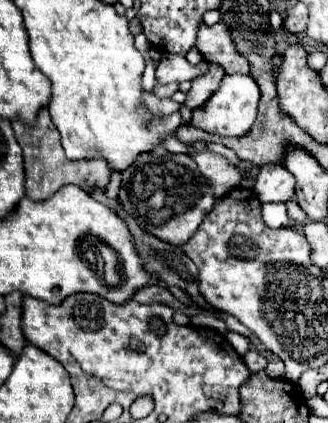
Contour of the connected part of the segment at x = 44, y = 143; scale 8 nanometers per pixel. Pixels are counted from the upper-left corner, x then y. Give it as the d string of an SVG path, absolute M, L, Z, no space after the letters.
M43 109L37 117L37 125L29 129L31 143L23 145L23 155L25 155L25 187L27 187L27 197L31 201L43 201L47 197L53 197L59 187L63 185L79 185L83 191L93 193L95 189L105 191L111 179L111 169L103 159L89 159L89 161L69 161L63 153L59 131L55 129L49 111Z

